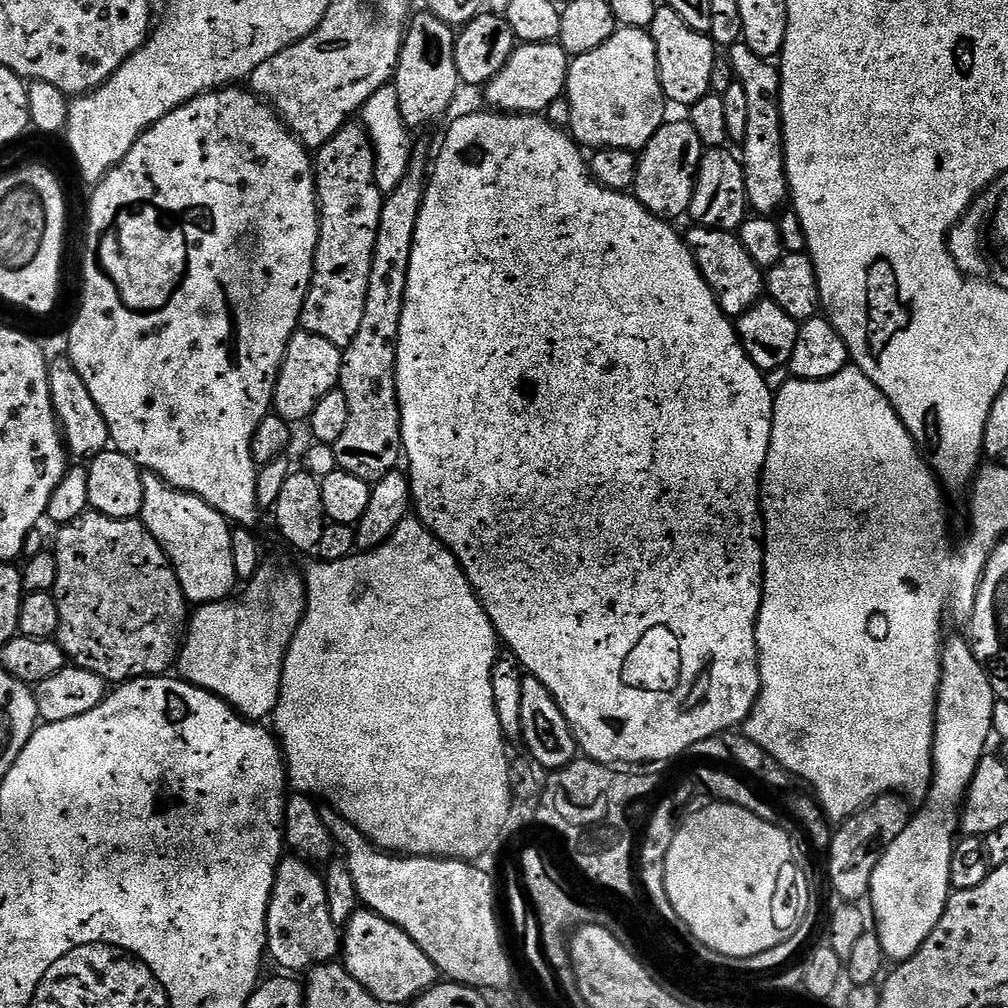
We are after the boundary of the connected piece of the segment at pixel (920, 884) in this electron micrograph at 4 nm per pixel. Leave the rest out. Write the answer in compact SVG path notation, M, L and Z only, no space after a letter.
M960 636L947 637L940 653L940 686L936 694L936 733L932 747L932 787L923 801L924 809L917 811L909 820L906 830L890 842L888 849L882 854L878 866L872 875L870 901L874 917L874 931L882 942L885 957L892 962L903 962L911 958L926 942L926 938L938 926L944 913L944 907L953 891L950 882L950 858L952 849L958 839L958 825L970 782L974 778L974 770L978 770L978 762L989 751L988 736L993 735L992 715L998 697L992 691L988 681L988 673L978 662L971 643Z

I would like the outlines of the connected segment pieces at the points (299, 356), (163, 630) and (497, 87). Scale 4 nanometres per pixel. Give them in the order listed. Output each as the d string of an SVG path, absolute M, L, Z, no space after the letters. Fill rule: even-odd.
M297 330L288 343L284 361L280 363L280 376L276 380L276 392L272 395L275 415L287 422L307 421L314 406L318 406L318 402L322 402L322 398L339 385L341 355L341 349L326 342L326 338Z
M89 510L72 524L63 525L59 532L54 547L57 560L54 595L60 628L54 639L65 657L80 668L66 666L54 674L54 678L46 678L46 682L35 685L36 714L45 724L90 714L90 710L104 701L104 680L127 682L143 676L165 675L171 669L168 667L177 663L190 619L190 602L184 597L168 555L139 519L119 520Z
M559 42L521 43L510 54L510 62L483 89L487 107L505 114L544 114L554 98L565 95L568 86L568 51Z

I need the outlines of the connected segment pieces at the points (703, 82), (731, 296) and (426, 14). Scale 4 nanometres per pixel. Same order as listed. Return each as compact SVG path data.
M657 7L651 29L665 101L691 106L711 93L710 74L718 57L711 35L694 30L672 8Z
M699 226L691 227L690 230L685 235L685 243L696 259L700 273L706 278L723 312L729 319L739 319L757 301L763 299L766 292L766 278L763 271L750 258L750 254L746 253L735 233Z
M427 10L419 12L406 25L404 45L400 47L400 65L396 67L394 77L402 118L412 130L424 128L442 119L456 91L462 88L458 66L454 62L456 32L453 25L442 22L442 18Z

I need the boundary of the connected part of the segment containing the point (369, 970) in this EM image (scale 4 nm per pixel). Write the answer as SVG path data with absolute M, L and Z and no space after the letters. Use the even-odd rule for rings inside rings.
M369 910L357 911L343 929L342 963L345 970L384 1006L407 1005L440 978L437 967L402 929Z

